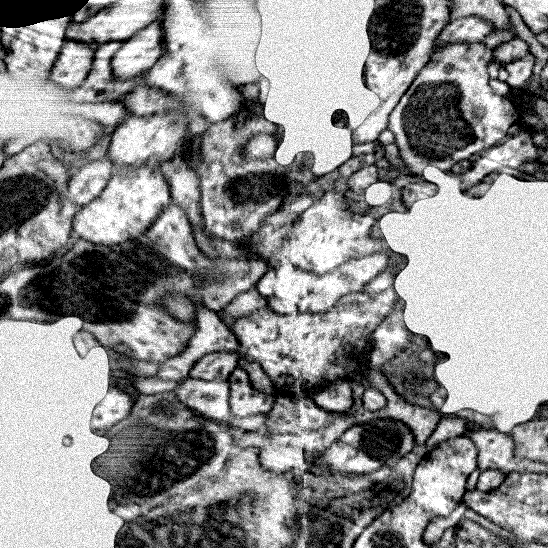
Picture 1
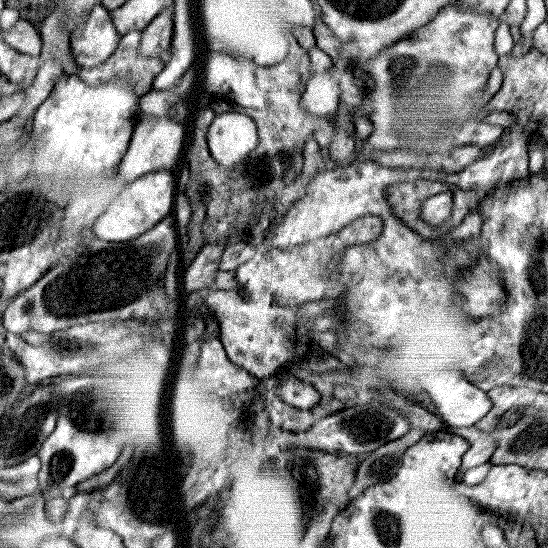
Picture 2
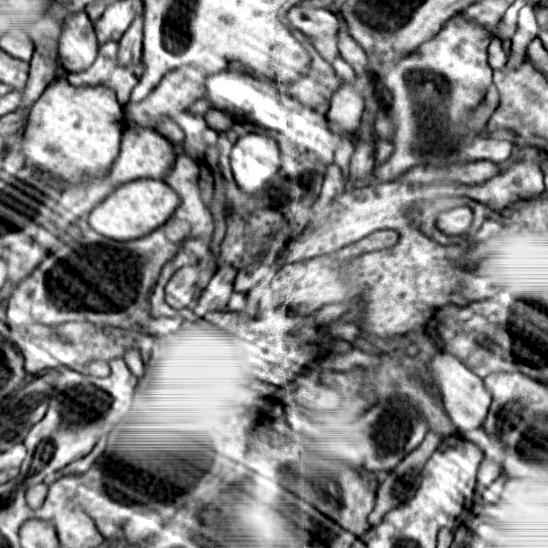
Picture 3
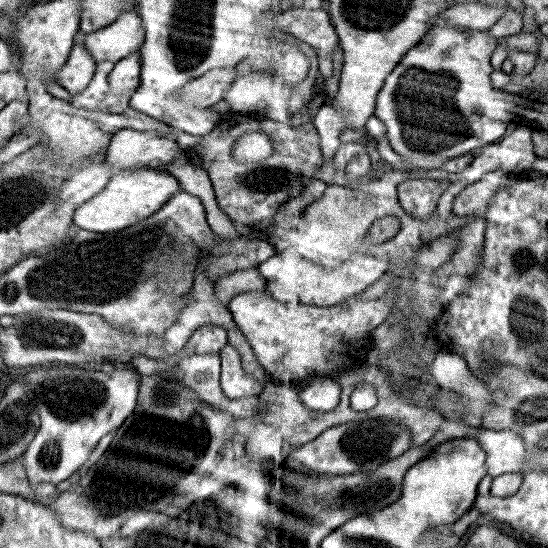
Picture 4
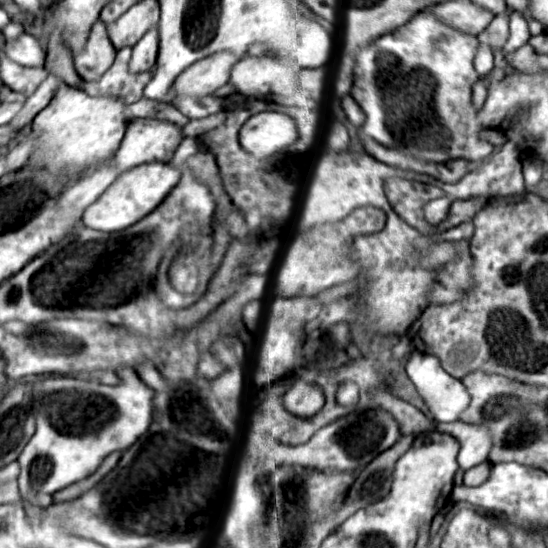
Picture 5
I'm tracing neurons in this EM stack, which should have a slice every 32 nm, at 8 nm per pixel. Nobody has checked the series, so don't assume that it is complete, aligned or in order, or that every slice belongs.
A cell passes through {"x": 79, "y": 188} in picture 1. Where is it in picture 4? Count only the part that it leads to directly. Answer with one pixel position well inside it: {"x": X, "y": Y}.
{"x": 80, "y": 188}

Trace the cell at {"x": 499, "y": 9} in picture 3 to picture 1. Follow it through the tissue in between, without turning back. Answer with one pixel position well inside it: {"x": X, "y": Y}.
{"x": 469, "y": 30}

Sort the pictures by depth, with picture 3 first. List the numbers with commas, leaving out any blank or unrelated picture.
3, 2, 5, 4, 1

